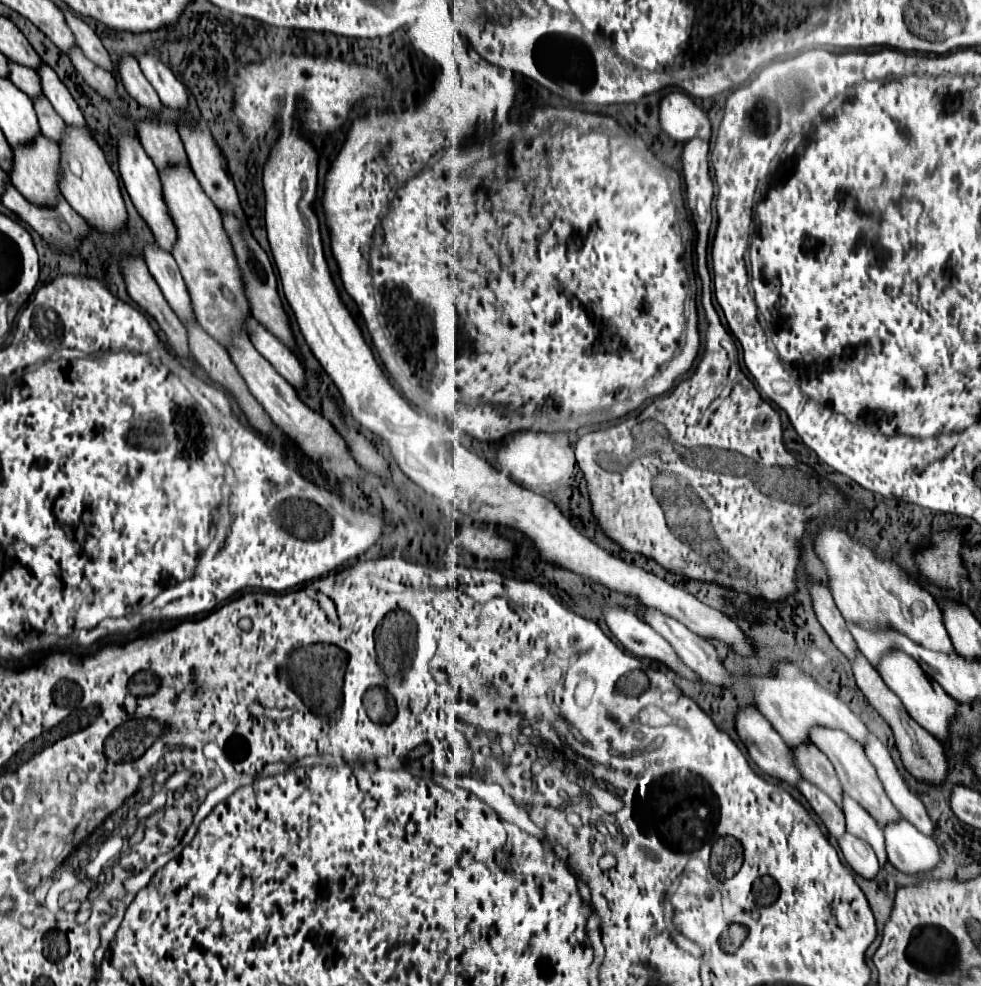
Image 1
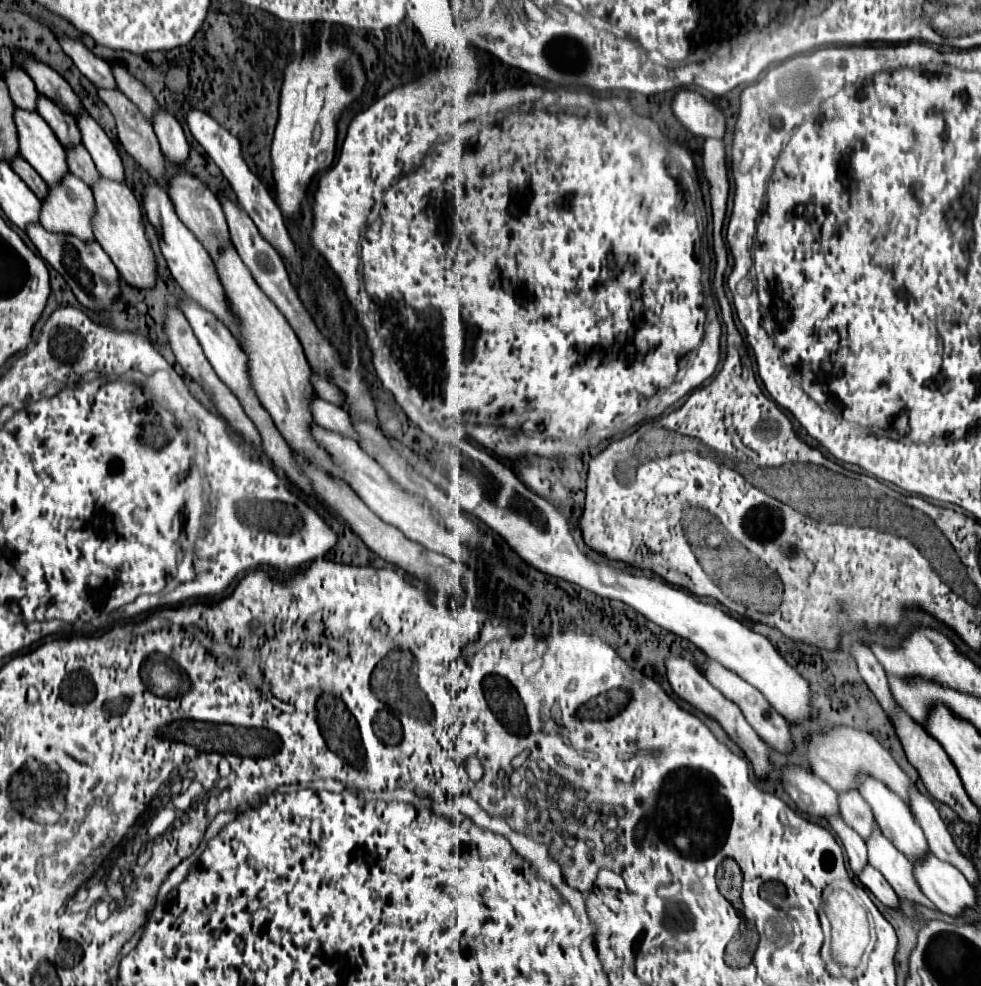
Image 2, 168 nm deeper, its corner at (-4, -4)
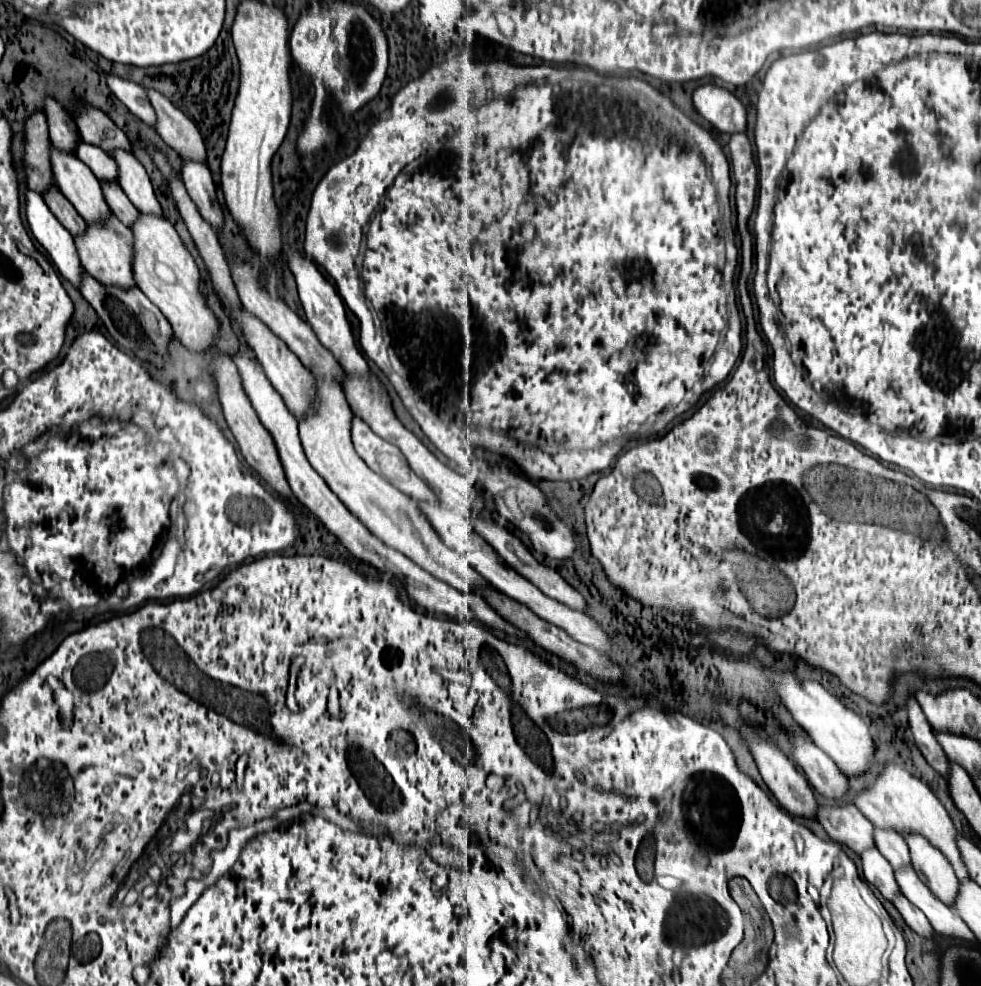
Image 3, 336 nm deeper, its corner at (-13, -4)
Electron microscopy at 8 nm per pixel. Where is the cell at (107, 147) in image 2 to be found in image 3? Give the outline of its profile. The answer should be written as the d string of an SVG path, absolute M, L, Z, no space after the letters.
M114 149L112 159L116 161L116 167L118 167L118 185L126 191L134 207L144 213L162 215L160 203L156 201L150 179L144 167L140 165L140 161L126 149Z

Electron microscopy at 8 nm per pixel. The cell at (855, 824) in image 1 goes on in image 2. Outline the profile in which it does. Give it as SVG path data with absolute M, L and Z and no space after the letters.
M875 831L875 835L871 835L871 839L867 841L867 851L869 851L869 863L877 871L881 871L881 875L895 889L899 899L929 907L933 911L939 911L921 893L917 879L913 875L913 865L909 863L909 859L905 859L905 855L901 855L901 851L897 851L893 847L893 843L889 843L889 839L885 839L881 835L881 831Z

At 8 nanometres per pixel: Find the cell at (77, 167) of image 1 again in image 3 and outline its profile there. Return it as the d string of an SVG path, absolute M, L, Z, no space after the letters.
M140 213L138 219L130 225L134 235L134 259L132 259L132 275L138 289L164 313L170 321L174 335L194 351L204 351L214 343L218 333L218 321L212 311L206 307L204 297L198 291L200 271L182 245L176 229L168 219L152 213Z

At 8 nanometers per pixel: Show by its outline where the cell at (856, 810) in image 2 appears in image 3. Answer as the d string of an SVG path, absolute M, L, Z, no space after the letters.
M874 827L874 843L876 843L876 849L890 861L890 865L894 869L910 863L908 845L904 843L904 839L894 829Z

